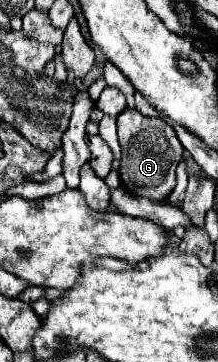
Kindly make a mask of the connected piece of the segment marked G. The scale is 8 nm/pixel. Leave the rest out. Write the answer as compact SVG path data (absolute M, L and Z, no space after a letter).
M124 110L118 118L118 142L122 146L122 160L120 160L120 182L126 186L130 194L146 196L156 204L168 202L176 186L174 170L182 160L182 144L172 126L162 122L160 118L148 118L138 110Z

